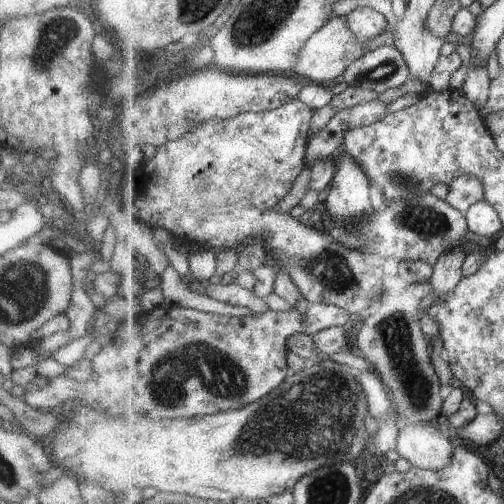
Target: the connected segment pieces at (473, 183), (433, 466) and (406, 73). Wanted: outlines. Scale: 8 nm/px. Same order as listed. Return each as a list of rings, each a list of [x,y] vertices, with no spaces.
[[[463,175],[448,185],[446,201],[461,212],[469,211],[475,203],[485,198],[483,180],[475,176]]]
[[[423,423],[401,428],[395,450],[417,468],[438,471],[451,464],[454,445],[449,432]]]
[[[392,43],[366,52],[359,60],[355,60],[350,67],[347,67],[343,79],[348,86],[365,88],[365,90],[383,94],[385,90],[398,88],[401,84],[405,84],[411,76],[411,68],[409,68],[403,53]]]

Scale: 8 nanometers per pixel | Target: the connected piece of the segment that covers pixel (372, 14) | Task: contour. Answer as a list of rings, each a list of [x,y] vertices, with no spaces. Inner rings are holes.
[[[363,6],[357,7],[347,15],[347,24],[350,25],[351,32],[363,41],[381,36],[390,28],[389,20],[383,13]]]

